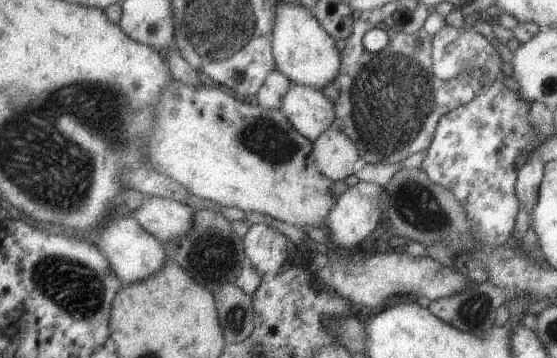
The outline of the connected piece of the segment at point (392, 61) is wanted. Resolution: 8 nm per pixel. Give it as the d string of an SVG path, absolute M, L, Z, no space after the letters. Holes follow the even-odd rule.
M353 19L351 34L347 37L347 43L343 50L339 51L340 64L339 74L335 76L339 95L333 102L334 124L351 139L355 144L359 158L367 164L393 164L403 161L410 154L425 150L433 138L437 121L456 106L465 105L471 98L475 98L478 87L482 85L482 78L478 70L471 68L461 78L453 80L439 79L433 76L432 68L432 36L429 36L423 28L412 35L398 33L383 23L373 23ZM376 24L385 30L388 36L388 43L379 52L365 52L361 38L369 28Z

